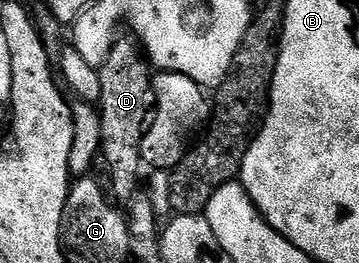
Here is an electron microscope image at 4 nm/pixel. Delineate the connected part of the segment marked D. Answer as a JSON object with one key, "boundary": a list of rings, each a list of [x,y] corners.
{"boundary":[[[121,36],[113,43],[110,55],[99,66],[102,95],[98,112],[102,123],[100,157],[108,164],[108,173],[112,176],[111,196],[117,202],[131,203],[138,196],[136,188],[140,185],[140,169],[144,165],[142,143],[152,125],[156,96],[152,90],[154,73],[150,62],[139,40],[135,36],[127,36]]]}

